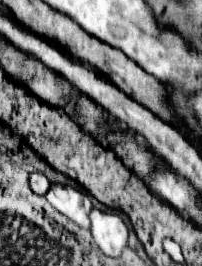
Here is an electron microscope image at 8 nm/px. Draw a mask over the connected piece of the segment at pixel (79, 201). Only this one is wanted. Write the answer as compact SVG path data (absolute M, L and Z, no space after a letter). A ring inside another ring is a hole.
M54 183L50 187L50 191L46 193L46 199L54 209L64 213L68 219L76 221L80 227L84 227L84 229L90 227L88 215L92 211L92 199L86 191L82 191L78 187Z

